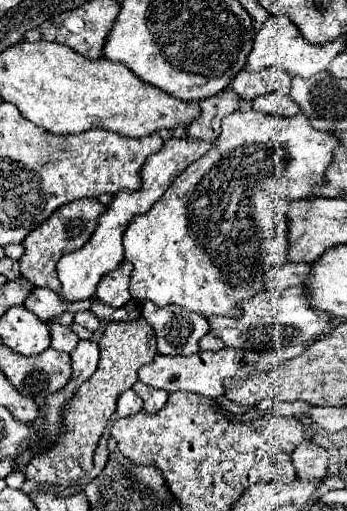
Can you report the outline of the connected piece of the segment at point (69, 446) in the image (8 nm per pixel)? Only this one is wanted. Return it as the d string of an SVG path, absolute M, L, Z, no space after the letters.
M143 317L127 323L109 323L105 327L103 339L99 341L99 351L101 359L97 371L73 393L61 413L63 435L57 439L57 443L53 443L49 451L45 451L45 455L33 457L25 467L25 477L29 481L35 481L39 485L75 487L89 475L89 471L93 469L93 453L109 423L109 417L115 413L117 399L123 391L133 387L133 383L137 381L137 371L153 361L153 357L157 355L157 339Z

